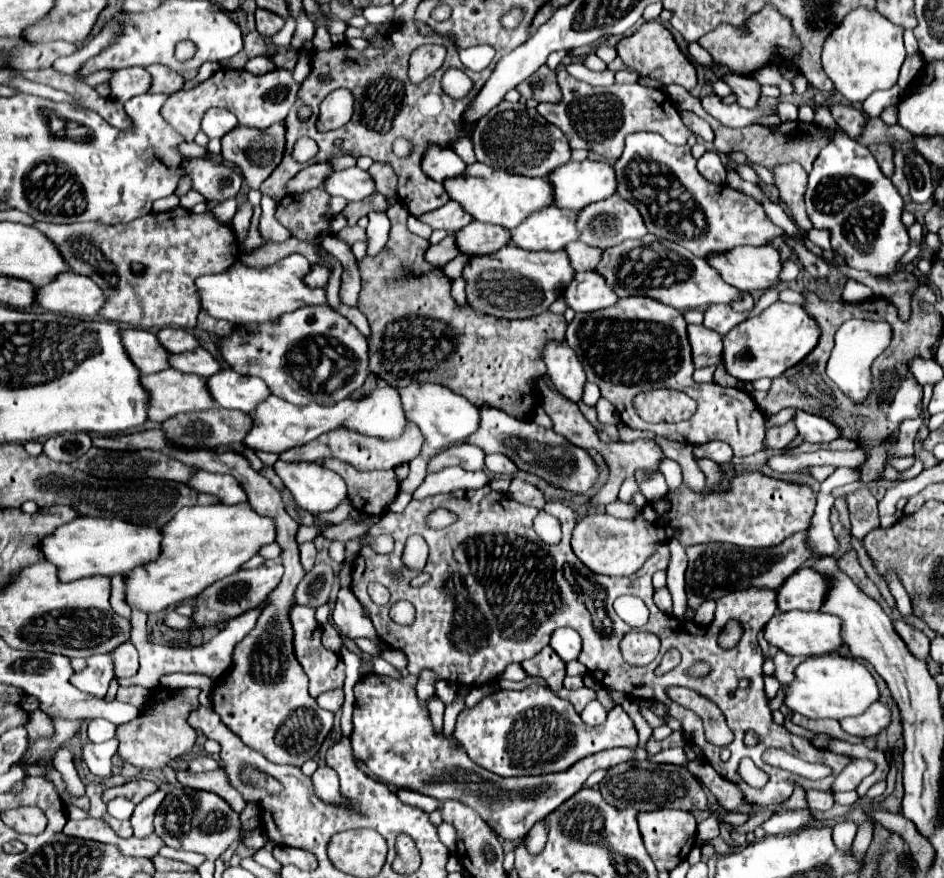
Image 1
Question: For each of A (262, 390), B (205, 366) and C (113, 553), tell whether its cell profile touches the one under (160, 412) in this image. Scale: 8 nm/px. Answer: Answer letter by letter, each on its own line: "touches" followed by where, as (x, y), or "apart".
A: touches (209, 393)
B: touches (186, 373)
C: apart

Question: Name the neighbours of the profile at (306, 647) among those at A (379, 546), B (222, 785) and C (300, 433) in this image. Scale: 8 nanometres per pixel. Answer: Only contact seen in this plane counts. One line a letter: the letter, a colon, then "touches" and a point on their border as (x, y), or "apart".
A: apart
B: apart
C: apart

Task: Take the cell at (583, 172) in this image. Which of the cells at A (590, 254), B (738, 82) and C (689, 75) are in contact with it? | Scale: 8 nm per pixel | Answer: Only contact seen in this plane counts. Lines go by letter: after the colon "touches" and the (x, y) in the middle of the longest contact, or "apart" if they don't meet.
A: apart
B: apart
C: apart

